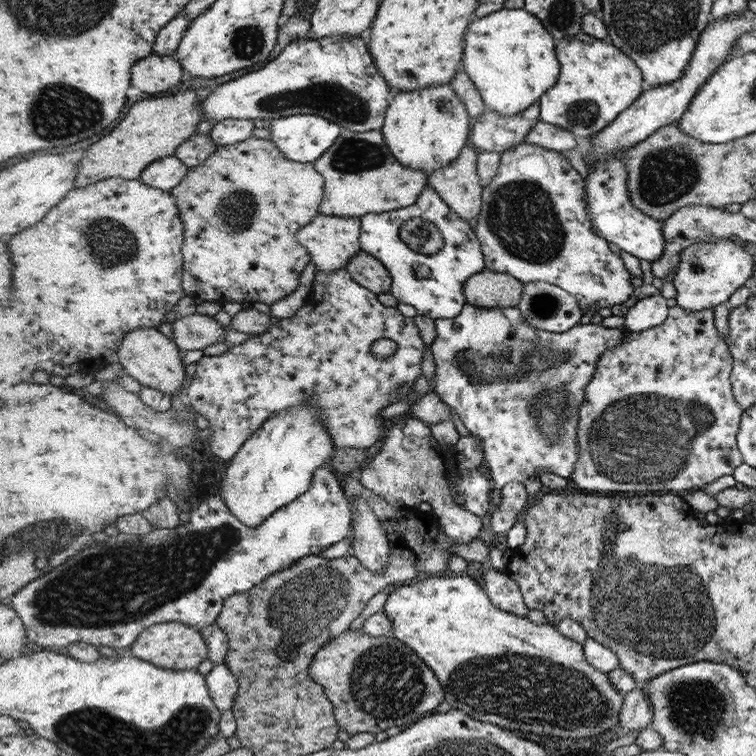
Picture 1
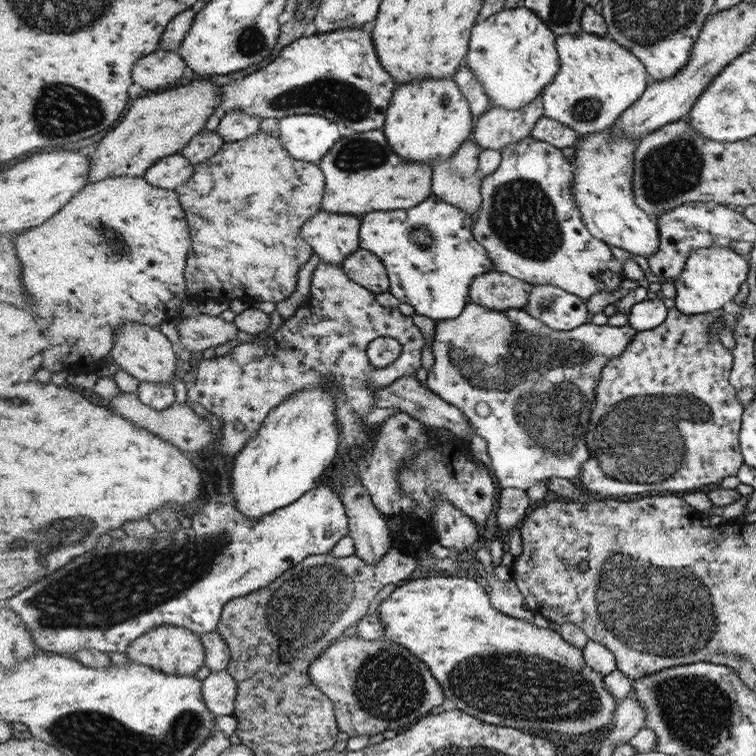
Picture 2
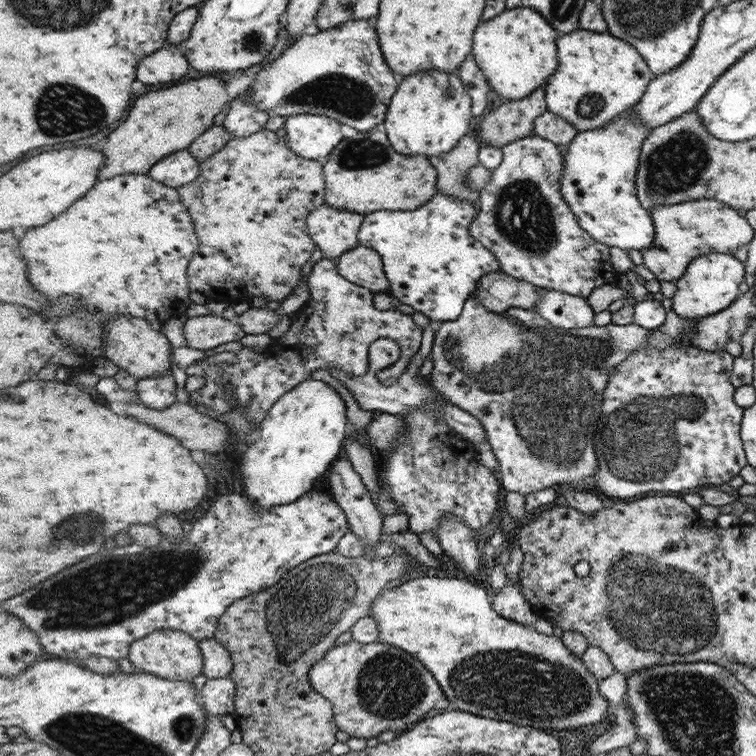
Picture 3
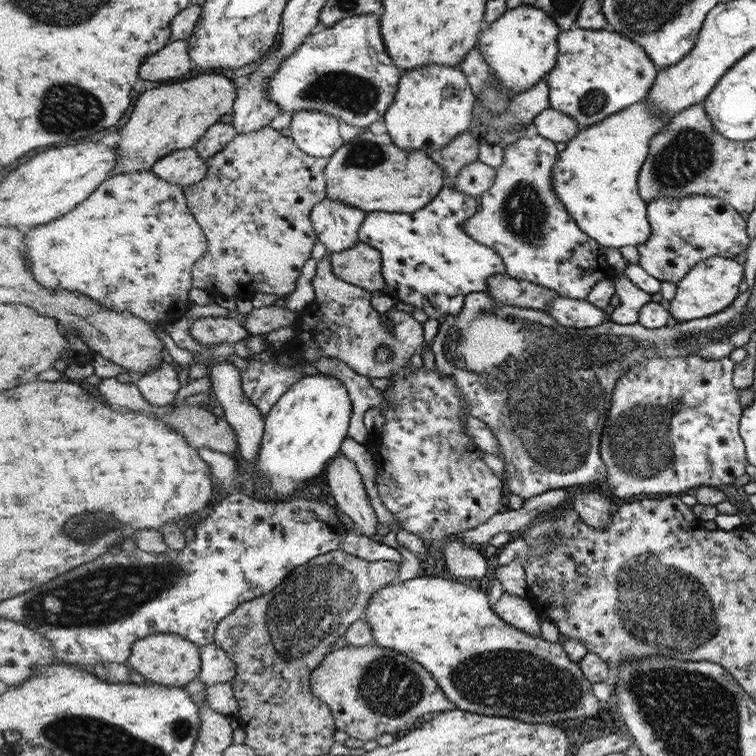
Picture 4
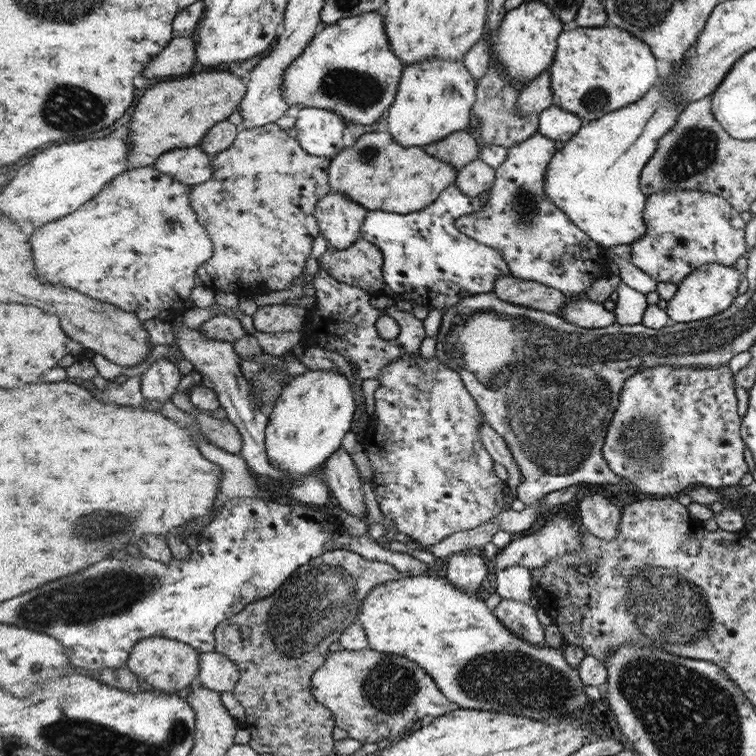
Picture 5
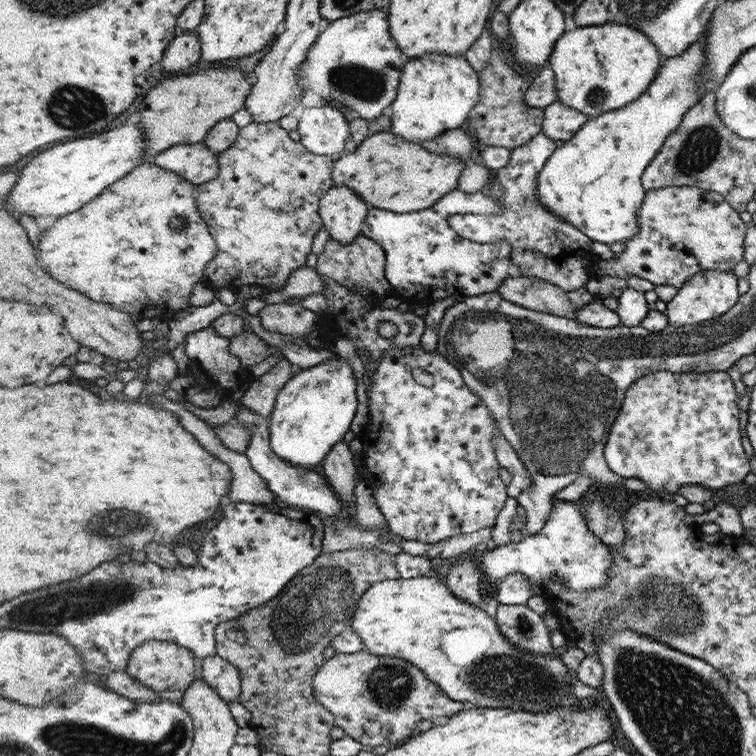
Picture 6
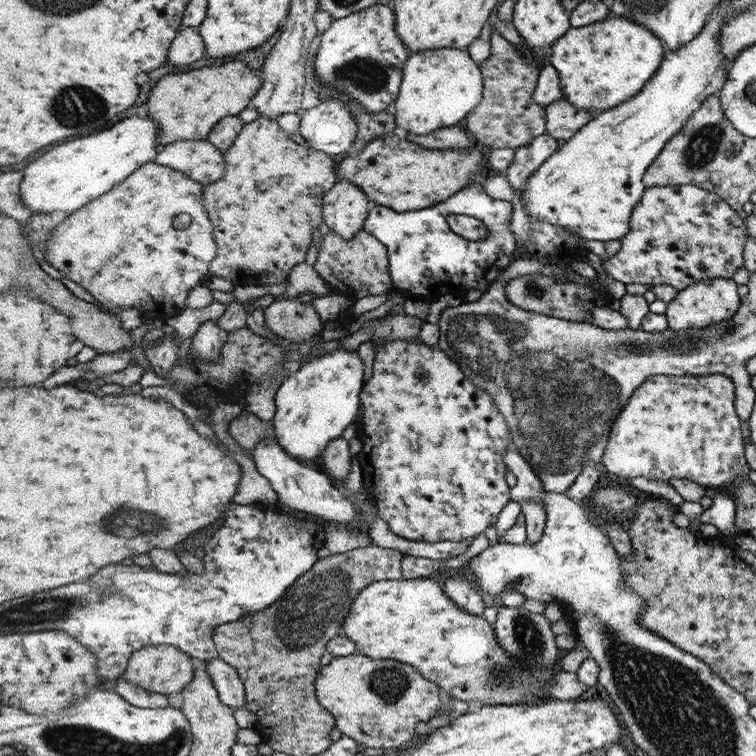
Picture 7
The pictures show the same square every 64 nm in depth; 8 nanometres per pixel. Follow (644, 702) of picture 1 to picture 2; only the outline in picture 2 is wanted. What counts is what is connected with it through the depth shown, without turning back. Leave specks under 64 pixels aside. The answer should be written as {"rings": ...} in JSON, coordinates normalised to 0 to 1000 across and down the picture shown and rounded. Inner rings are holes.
{"rings":[[[837,918],[823,925],[815,934],[813,950],[807,962],[806,971],[799,972],[799,978],[792,987],[815,983],[815,987],[831,983],[835,976],[854,958],[854,938],[844,925],[839,925]]]}

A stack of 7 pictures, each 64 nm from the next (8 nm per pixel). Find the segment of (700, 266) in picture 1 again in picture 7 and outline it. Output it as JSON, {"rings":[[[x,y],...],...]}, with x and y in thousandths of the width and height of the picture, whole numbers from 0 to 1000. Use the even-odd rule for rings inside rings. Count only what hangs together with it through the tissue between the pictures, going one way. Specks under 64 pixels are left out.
{"rings":[[[960,366],[926,370],[905,381],[905,385],[896,386],[894,394],[882,402],[880,415],[882,431],[897,438],[915,433],[931,434],[960,426],[974,414],[979,399],[976,378],[970,369]]]}

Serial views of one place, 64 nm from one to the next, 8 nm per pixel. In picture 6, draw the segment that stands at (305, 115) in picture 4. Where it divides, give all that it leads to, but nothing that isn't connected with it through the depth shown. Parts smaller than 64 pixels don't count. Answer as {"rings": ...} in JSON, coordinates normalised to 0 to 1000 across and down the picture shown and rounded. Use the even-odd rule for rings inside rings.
{"rings":[[[444,140],[405,142],[393,165],[398,189],[423,206],[451,204],[463,185],[463,164]]]}

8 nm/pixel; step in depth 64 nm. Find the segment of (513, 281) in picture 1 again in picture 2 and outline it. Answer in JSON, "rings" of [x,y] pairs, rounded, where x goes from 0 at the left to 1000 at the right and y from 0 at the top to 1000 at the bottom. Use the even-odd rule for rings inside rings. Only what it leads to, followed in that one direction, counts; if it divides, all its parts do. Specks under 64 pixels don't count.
{"rings":[[[648,358],[623,372],[619,397],[626,402],[661,411],[690,409],[705,378],[669,361]]]}

